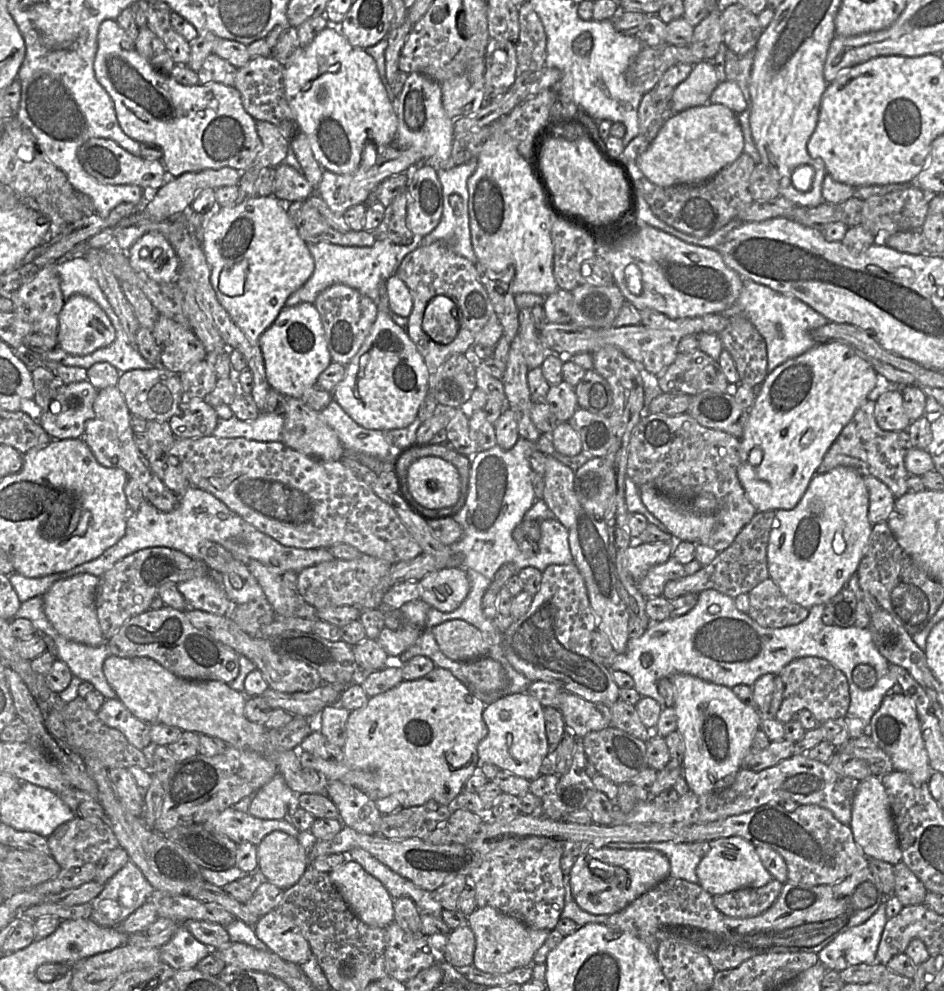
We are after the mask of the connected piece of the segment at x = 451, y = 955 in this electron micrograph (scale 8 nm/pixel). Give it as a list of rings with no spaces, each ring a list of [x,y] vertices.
[[[468,924],[459,926],[448,935],[443,951],[443,960],[455,968],[472,965],[475,951],[475,937]]]

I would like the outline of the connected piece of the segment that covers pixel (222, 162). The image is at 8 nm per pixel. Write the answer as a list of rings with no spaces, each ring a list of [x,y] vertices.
[[[104,20],[98,31],[94,72],[97,81],[111,97],[117,120],[123,132],[139,143],[157,144],[163,151],[166,169],[178,177],[188,172],[207,169],[247,169],[262,149],[257,134],[256,120],[248,114],[242,104],[240,92],[234,86],[217,82],[184,86],[170,75],[163,74],[151,66],[136,50],[134,42],[116,20]]]

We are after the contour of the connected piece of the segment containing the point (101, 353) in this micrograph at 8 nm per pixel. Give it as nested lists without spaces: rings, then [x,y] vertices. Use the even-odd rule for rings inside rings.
[[[123,328],[122,330],[116,330],[116,339],[110,346],[100,348],[86,356],[69,354],[59,346],[54,350],[40,354],[46,356],[49,360],[59,362],[63,365],[85,369],[90,368],[95,363],[107,362],[114,366],[120,373],[136,369],[149,370],[156,367],[138,352],[135,345],[131,344]]]

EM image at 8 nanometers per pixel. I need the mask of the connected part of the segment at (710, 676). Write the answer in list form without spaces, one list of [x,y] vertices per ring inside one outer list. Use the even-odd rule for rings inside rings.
[[[707,589],[699,593],[698,602],[690,612],[652,623],[641,637],[629,638],[623,653],[616,653],[613,658],[605,661],[611,670],[621,670],[629,674],[634,680],[636,691],[642,697],[654,699],[663,709],[665,700],[658,691],[658,681],[662,678],[671,678],[676,674],[688,674],[729,688],[736,685],[752,687],[761,676],[777,675],[795,659],[823,658],[841,670],[848,680],[850,704],[847,716],[860,718],[868,727],[884,697],[897,684],[896,678],[890,673],[889,663],[878,651],[868,628],[859,628],[855,625],[846,628],[825,625],[822,621],[825,606],[825,604],[819,604],[811,607],[808,617],[799,624],[782,628],[765,628],[750,618],[747,613],[739,611],[735,606],[734,599],[730,596],[714,589]]]

